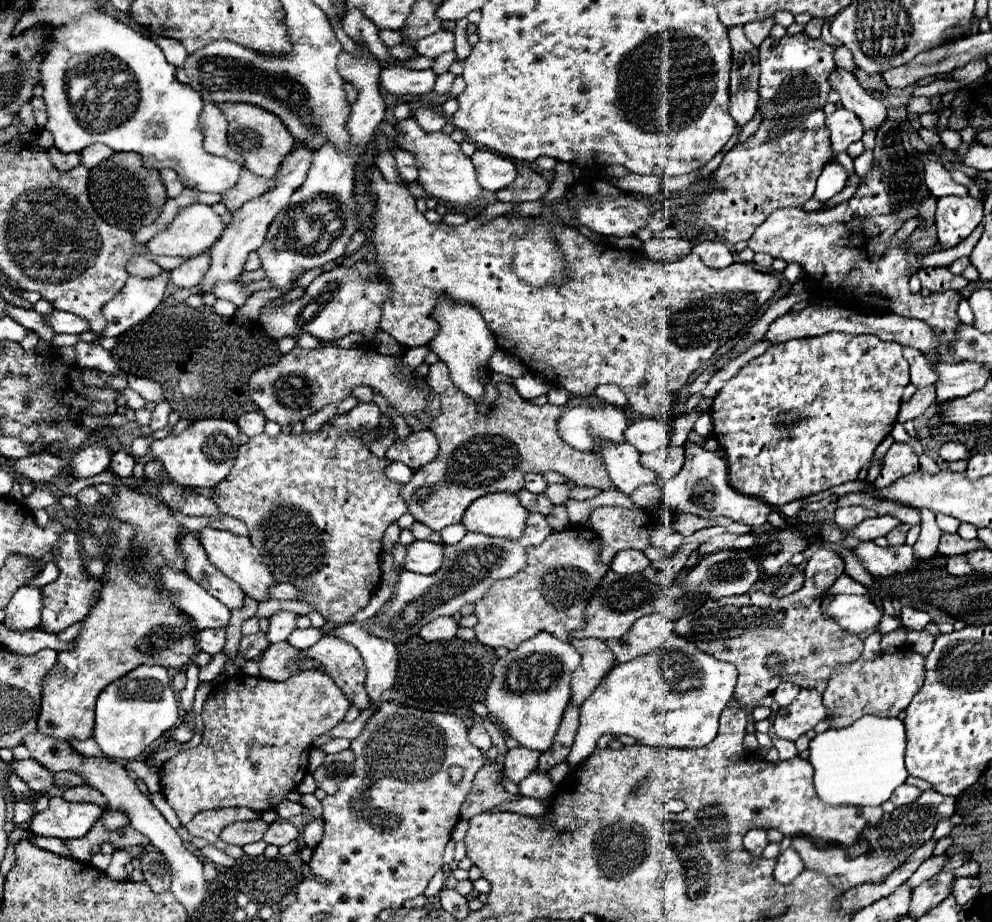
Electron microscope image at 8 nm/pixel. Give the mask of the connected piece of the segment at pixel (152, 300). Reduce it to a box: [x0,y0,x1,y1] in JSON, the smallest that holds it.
[104,270,170,338]

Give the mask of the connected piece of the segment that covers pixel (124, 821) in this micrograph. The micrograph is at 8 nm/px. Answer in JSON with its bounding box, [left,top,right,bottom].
[100,810,128,830]

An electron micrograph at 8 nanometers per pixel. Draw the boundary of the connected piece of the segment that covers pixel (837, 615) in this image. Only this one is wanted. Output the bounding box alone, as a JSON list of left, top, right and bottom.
[824,596,884,634]

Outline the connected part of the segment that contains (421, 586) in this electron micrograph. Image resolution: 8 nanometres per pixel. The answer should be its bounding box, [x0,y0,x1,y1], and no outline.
[372,512,552,644]

